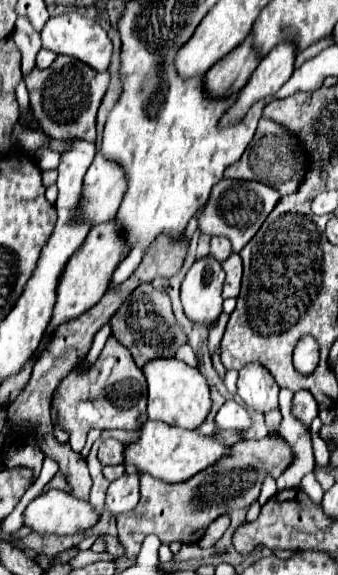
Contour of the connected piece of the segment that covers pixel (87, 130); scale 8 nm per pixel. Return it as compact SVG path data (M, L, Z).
M58 56L50 68L46 70L34 68L24 82L30 94L30 106L32 110L36 110L40 128L48 136L56 140L66 138L84 138L90 142L96 140L96 112L110 82L108 72L96 72L94 68L82 64L76 58Z

